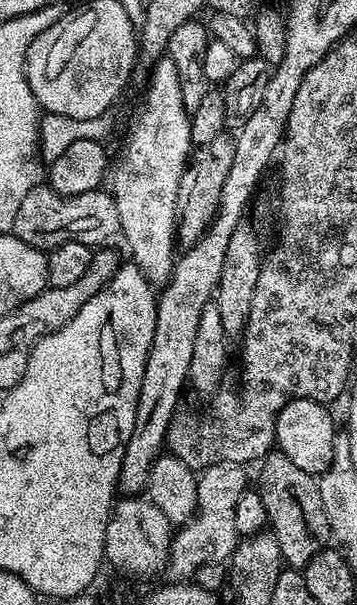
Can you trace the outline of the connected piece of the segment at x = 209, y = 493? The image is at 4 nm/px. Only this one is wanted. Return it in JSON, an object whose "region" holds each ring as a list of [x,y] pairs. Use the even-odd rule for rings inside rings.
{"region":[[[221,463],[205,467],[198,475],[198,510],[193,521],[187,521],[177,528],[170,540],[170,562],[168,571],[175,580],[190,581],[204,565],[225,564],[234,554],[236,532],[234,510],[236,501],[248,489],[246,475],[237,463]]]}

